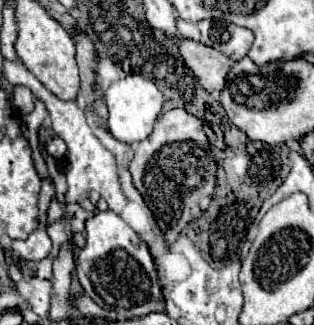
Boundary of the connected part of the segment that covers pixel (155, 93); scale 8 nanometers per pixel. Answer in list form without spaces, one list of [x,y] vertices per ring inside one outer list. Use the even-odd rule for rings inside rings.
[[[127,75],[105,91],[105,103],[109,109],[107,127],[109,127],[111,135],[127,145],[133,145],[151,135],[153,123],[163,107],[163,93],[157,89],[157,85],[153,81],[143,79],[141,75]]]

